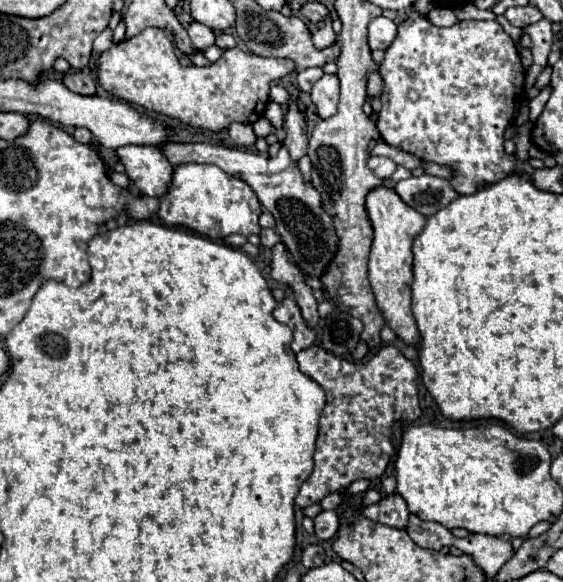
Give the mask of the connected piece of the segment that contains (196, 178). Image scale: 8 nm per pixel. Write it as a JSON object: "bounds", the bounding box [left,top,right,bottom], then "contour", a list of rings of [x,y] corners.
{"bounds":[159,164,261,240],"contour":[[[179,164],[163,196],[159,196],[159,218],[169,226],[183,226],[211,240],[231,234],[259,234],[261,204],[257,194],[241,178],[223,172],[211,164]]]}

